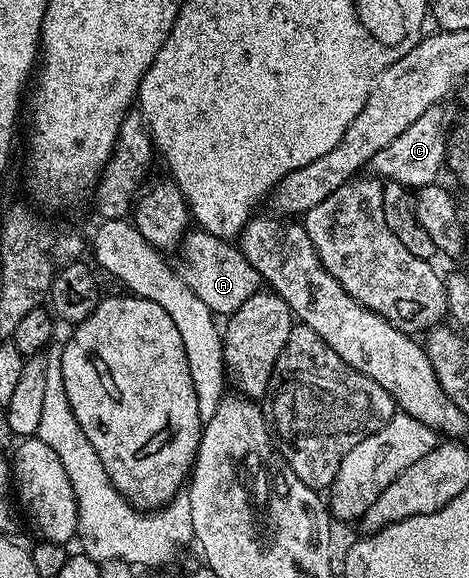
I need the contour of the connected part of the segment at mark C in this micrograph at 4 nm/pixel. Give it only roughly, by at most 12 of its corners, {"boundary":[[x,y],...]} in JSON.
{"boundary":[[447,106],[428,108],[369,165],[412,190],[446,165]]}

